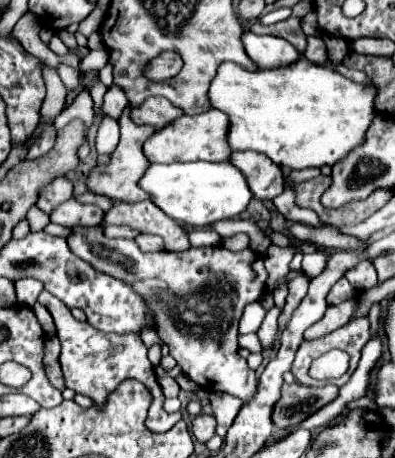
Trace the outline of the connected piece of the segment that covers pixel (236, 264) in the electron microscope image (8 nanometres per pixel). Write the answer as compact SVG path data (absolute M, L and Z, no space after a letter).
M74 227L74 235L68 237L68 245L70 245L70 249L72 249L74 255L78 255L82 261L86 261L88 265L92 265L94 269L98 269L98 271L102 271L102 273L106 273L106 275L118 277L120 281L128 281L128 285L132 287L132 291L138 293L138 295L144 299L144 303L148 305L150 313L154 315L154 323L156 323L154 327L156 327L158 337L170 347L170 355L172 355L172 357L176 359L176 363L182 367L182 371L184 371L186 377L190 377L190 379L196 381L202 389L206 389L206 391L210 391L210 393L212 393L212 391L216 391L216 393L222 391L222 393L230 393L230 395L234 395L234 397L238 397L238 399L242 399L242 401L252 399L252 395L256 393L256 373L248 367L246 359L242 359L242 357L238 355L238 323L240 323L240 317L242 317L244 307L246 307L248 303L258 301L258 299L264 295L264 291L266 291L268 271L266 271L266 267L264 267L264 259L262 259L262 257L258 257L252 249L244 249L244 251L234 253L234 251L224 249L224 247L220 247L220 245L216 245L216 247L200 247L200 249L186 249L186 251L180 251L180 253L172 253L172 251L142 253L134 239L106 239L104 233L102 233L102 227Z

